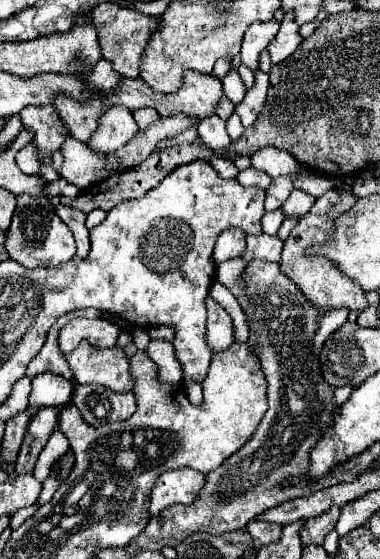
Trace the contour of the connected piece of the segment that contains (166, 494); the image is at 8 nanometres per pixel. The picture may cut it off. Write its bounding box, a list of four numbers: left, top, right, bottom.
[150,467,204,517]

